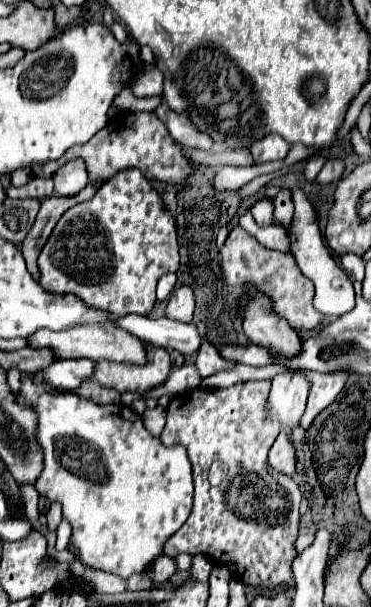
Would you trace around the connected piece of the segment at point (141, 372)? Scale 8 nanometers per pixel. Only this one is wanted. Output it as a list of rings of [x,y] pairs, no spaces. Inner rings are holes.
[[[144,343],[146,347],[146,363],[114,363],[114,361],[96,361],[94,367],[94,379],[104,385],[112,387],[116,391],[144,391],[150,387],[158,387],[166,381],[172,361],[166,349],[158,345]]]

